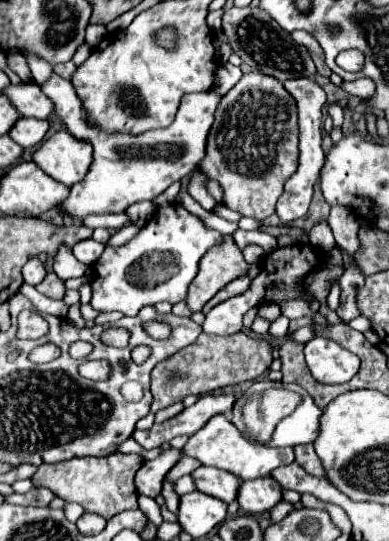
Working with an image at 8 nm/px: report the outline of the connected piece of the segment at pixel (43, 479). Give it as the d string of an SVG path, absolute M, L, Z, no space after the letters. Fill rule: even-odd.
M121 452L103 458L73 458L57 464L41 464L31 476L31 482L49 488L55 496L63 498L65 502L81 504L85 512L93 512L109 520L123 510L137 508L137 490L133 484L133 476L141 468L141 464L141 456Z

